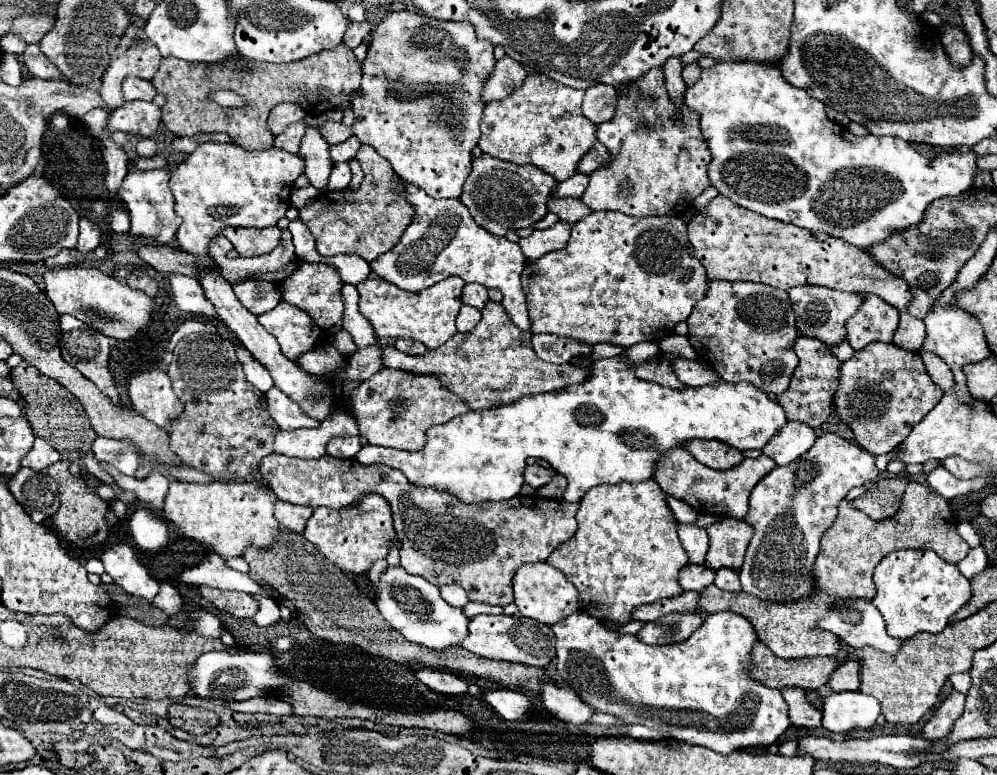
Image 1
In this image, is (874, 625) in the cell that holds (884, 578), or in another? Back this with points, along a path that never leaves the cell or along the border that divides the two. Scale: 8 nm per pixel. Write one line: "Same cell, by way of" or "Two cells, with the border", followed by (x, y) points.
Two cells, with the border (871, 599), (873, 605), (877, 607), (879, 613), (881, 613), (883, 619), (885, 620), (887, 633), (891, 637), (902, 640)

